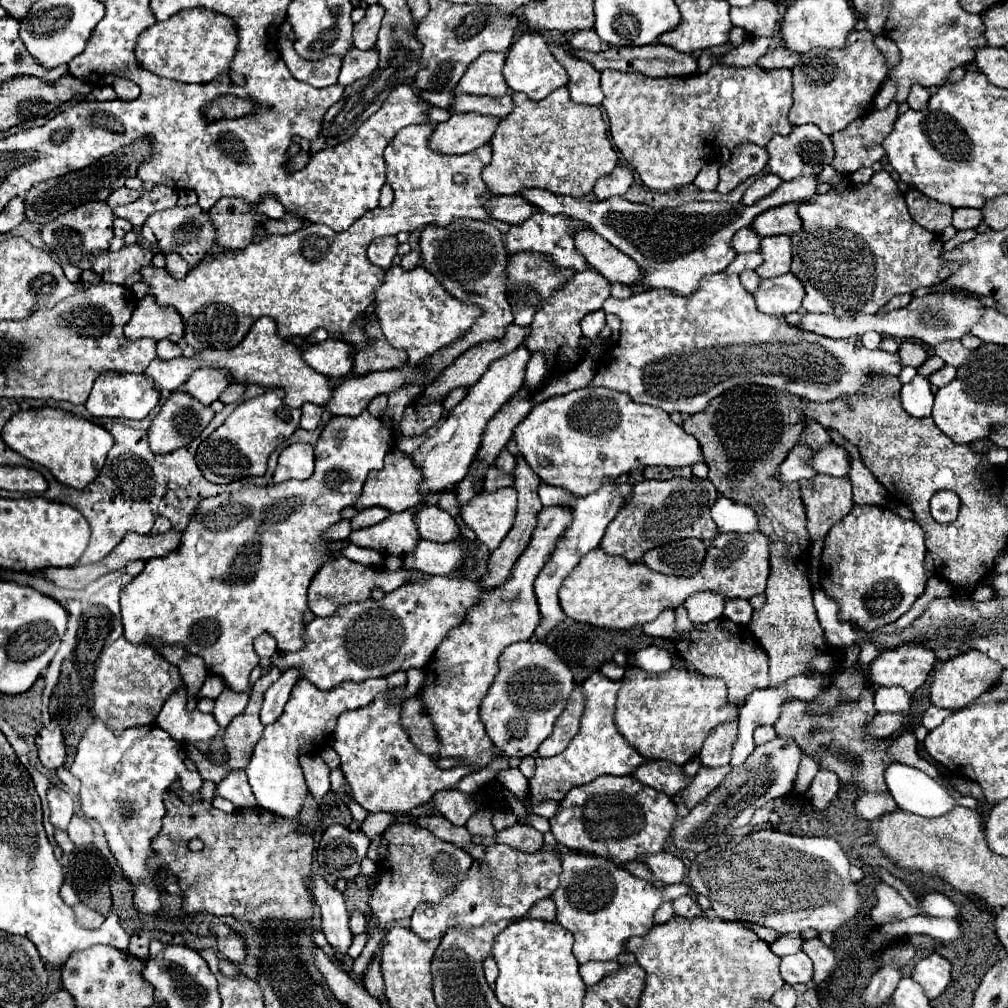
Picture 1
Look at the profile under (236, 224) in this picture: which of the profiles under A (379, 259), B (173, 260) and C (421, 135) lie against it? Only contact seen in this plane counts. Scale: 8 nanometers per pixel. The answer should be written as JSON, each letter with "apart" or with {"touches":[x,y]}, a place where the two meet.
{"A":"apart","B":"apart","C":{"touches":[241,248]}}

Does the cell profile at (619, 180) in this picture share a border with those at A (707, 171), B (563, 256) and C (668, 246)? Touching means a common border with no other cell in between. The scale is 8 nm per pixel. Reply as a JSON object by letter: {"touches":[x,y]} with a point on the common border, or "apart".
{"A":"apart","B":"apart","C":{"touches":[610,197]}}

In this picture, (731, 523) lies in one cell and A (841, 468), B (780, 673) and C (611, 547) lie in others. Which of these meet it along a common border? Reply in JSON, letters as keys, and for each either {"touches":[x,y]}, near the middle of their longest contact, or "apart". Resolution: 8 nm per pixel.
{"A":"apart","B":{"touches":[743,504]},"C":{"touches":[711,515]}}

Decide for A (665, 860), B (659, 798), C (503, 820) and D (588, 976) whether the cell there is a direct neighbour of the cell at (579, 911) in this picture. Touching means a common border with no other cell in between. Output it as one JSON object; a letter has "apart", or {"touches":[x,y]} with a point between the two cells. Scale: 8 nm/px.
{"A":{"touches":[675,883]},"B":{"touches":[589,853]},"C":"apart","D":{"touches":[598,960]}}

